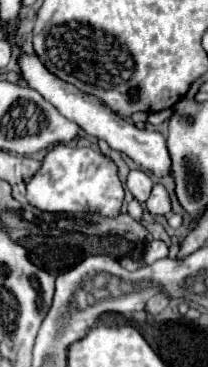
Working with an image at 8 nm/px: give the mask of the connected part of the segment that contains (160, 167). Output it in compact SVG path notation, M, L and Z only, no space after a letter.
M21 54L19 66L21 66L21 78L33 90L37 90L45 100L49 100L63 116L77 122L87 134L105 140L113 150L127 154L135 164L139 164L145 172L155 174L157 178L171 174L171 156L167 150L167 142L159 132L139 130L131 120L123 120L121 116L113 114L113 110L109 110L99 98L93 98L91 94L81 94L81 90L77 90L75 86L61 82L57 76L53 76L53 74L49 74L49 70L45 70L45 66L39 62L39 58L35 54L31 54L31 56Z

